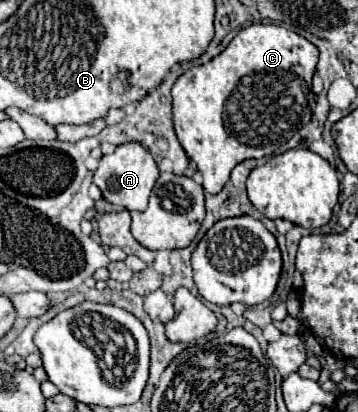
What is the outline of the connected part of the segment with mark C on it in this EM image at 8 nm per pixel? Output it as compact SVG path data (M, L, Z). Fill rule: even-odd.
M253 23L241 29L229 47L213 61L191 67L177 79L171 89L173 127L183 151L203 175L205 193L219 193L237 163L275 155L279 147L285 147L285 143L311 121L311 103L315 101L311 79L317 69L317 61L319 49L305 37L281 25Z

